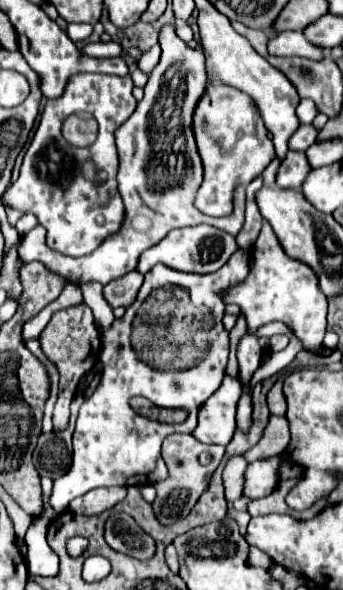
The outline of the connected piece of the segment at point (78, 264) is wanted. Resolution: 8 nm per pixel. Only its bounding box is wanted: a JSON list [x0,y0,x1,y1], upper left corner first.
[18,25,244,285]

